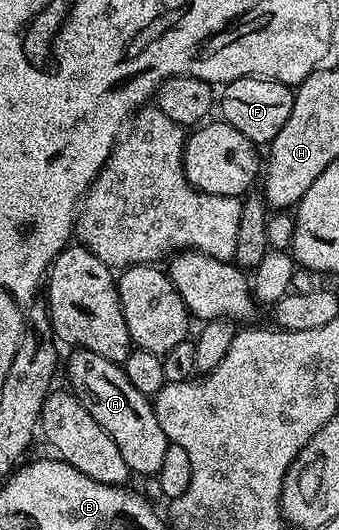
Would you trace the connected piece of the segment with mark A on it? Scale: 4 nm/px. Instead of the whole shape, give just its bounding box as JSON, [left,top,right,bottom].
[67,349,169,477]

